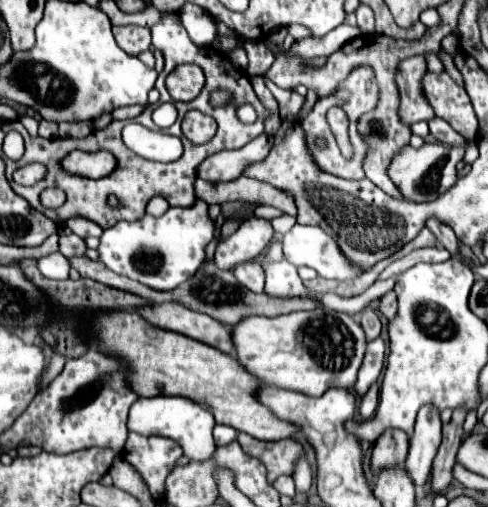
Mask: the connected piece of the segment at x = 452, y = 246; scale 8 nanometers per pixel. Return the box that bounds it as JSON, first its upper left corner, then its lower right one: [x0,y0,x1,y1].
[426,217,458,255]

